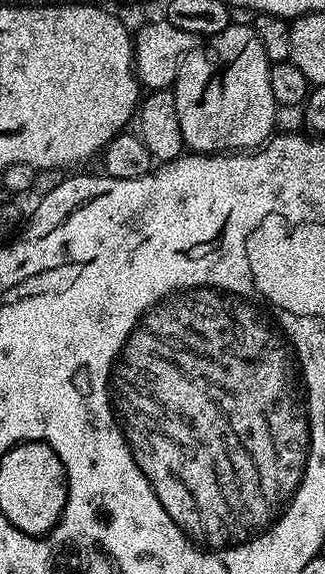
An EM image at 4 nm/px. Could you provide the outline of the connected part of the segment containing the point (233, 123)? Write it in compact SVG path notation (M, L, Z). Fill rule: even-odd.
M230 22L229 27L227 29L223 29L223 33L215 33L214 35L208 36L208 38L206 38L198 47L191 49L183 56L171 90L175 97L175 109L179 113L179 125L183 129L183 141L190 152L199 155L248 153L269 142L271 136L274 134L275 128L273 128L273 126L276 125L277 114L279 114L279 108L275 101L275 93L271 93L270 66L271 64L267 57L267 53L263 49L263 41L259 41L259 37L255 33L255 29L248 22Z

